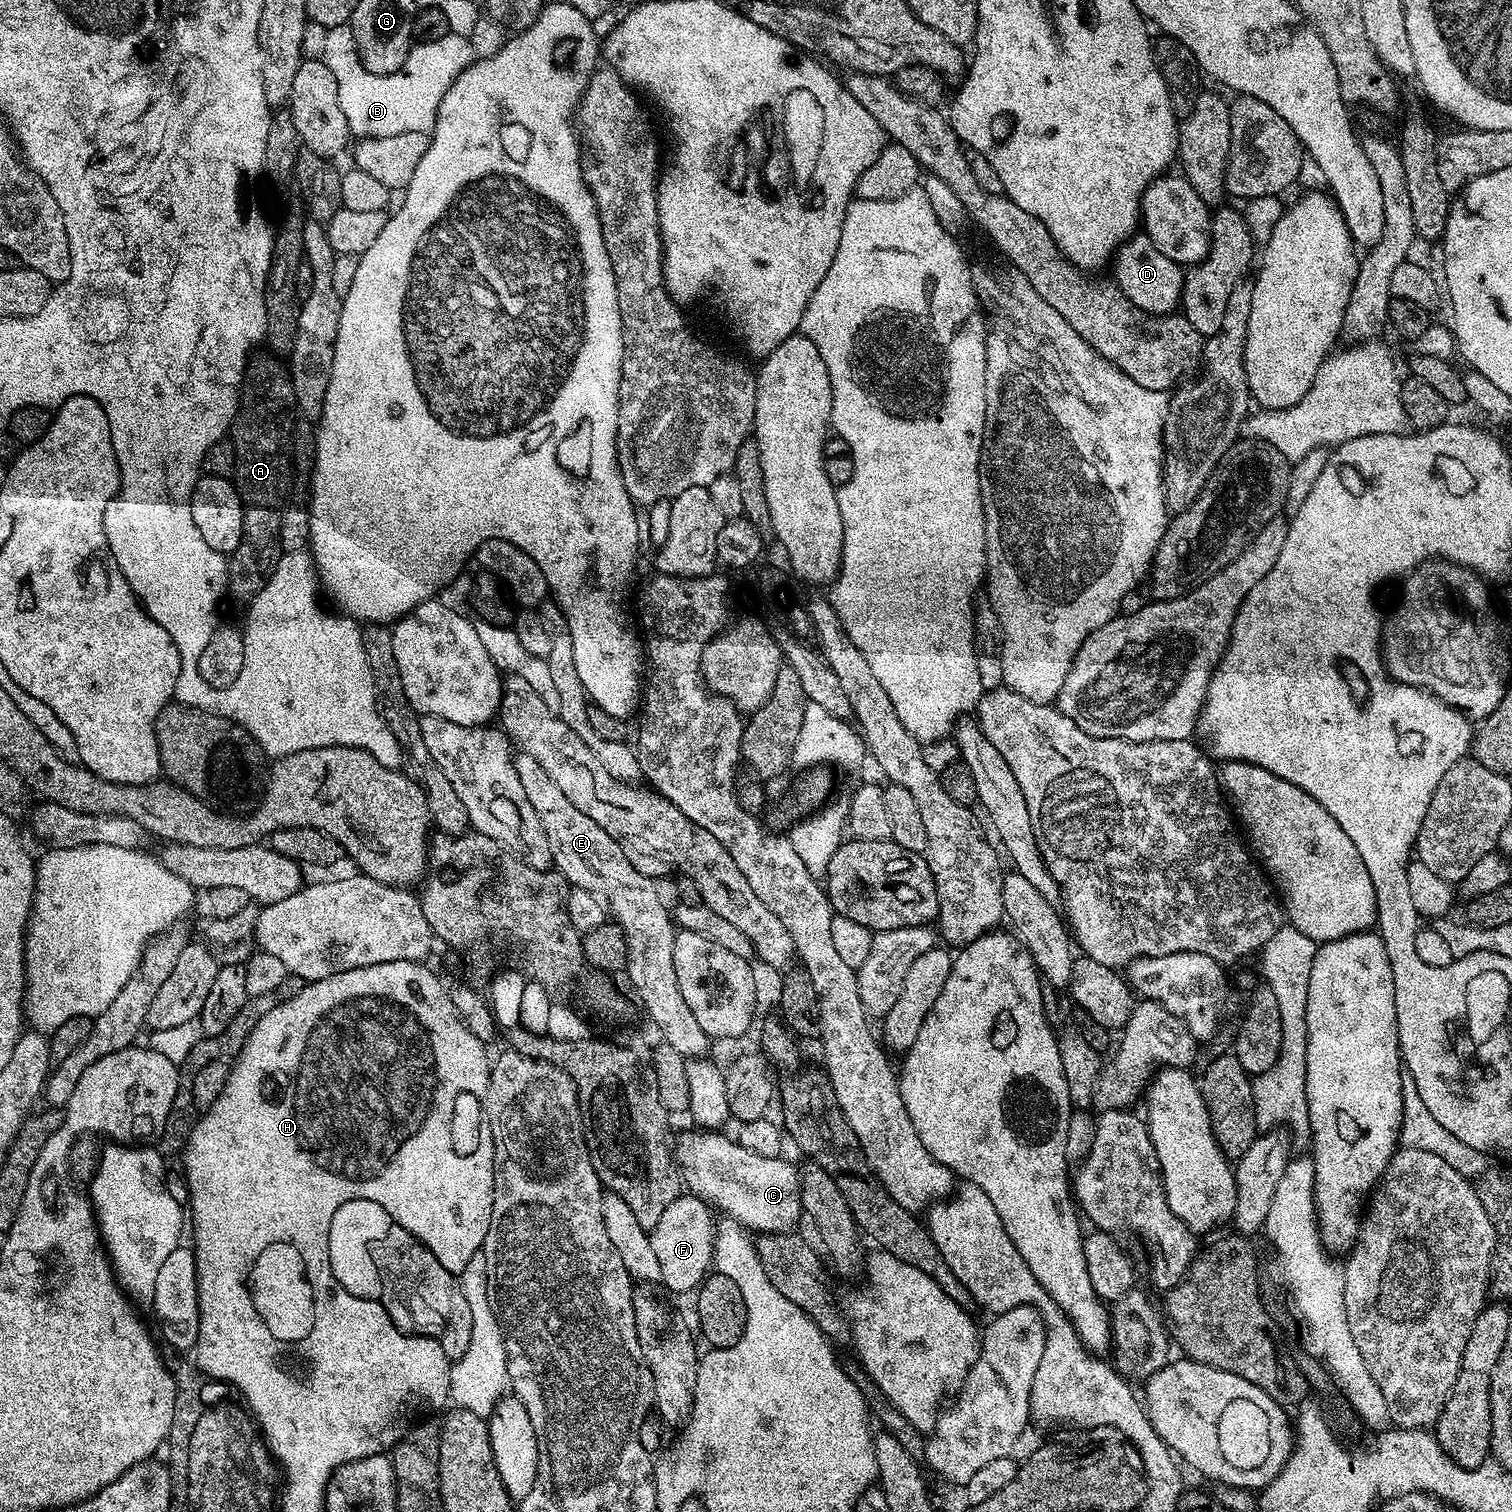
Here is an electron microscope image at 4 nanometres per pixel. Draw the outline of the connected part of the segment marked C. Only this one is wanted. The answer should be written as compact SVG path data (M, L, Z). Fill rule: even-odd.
M693 1130L688 1132L680 1141L675 1141L674 1155L680 1167L683 1183L691 1195L699 1200L707 1200L717 1213L732 1218L744 1228L756 1234L783 1234L793 1231L796 1223L802 1219L800 1200L801 1169L791 1164L787 1158L766 1158L756 1154L747 1143L739 1144L719 1131Z

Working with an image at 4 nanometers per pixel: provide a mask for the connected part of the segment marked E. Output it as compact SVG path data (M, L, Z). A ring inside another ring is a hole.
M517 753L514 758L515 769L518 770L519 782L526 793L527 801L530 802L542 824L543 832L546 834L547 846L550 848L553 867L567 880L571 887L582 890L590 890L596 893L608 904L609 913L613 921L623 928L626 935L627 966L625 975L628 976L634 986L647 1014L652 1018L657 1028L662 1032L663 1041L668 1042L675 1050L678 1050L685 1058L702 1058L708 1052L711 1039L702 1030L698 1020L686 1005L682 990L678 987L678 976L674 971L674 938L677 929L671 911L666 910L664 902L656 886L657 881L630 865L629 859L621 851L618 842L611 838L610 834L603 830L592 818L578 810L576 806L562 792L550 774L542 769L536 759L524 753Z

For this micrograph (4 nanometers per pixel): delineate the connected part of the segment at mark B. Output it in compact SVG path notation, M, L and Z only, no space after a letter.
M346 23L328 29L323 61L326 66L330 66L330 74L334 74L334 82L338 82L338 102L342 102L342 114L346 114L349 133L361 132L359 135L364 138L390 138L394 134L411 132L428 134L436 127L436 115L440 104L436 101L436 80L428 76L428 72L436 68L436 56L432 56L432 52L419 52L413 46L409 48L408 57L400 71L385 76L370 74L370 70L366 70L364 63L360 61L352 27Z

